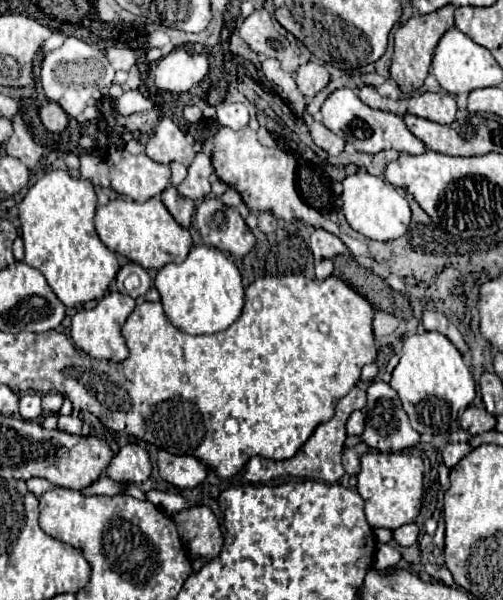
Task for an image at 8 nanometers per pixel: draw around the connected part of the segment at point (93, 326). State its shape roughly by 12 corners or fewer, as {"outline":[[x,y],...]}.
{"outline":[[123,293],[77,311],[73,343],[93,359],[125,361],[121,327],[135,307]]}

